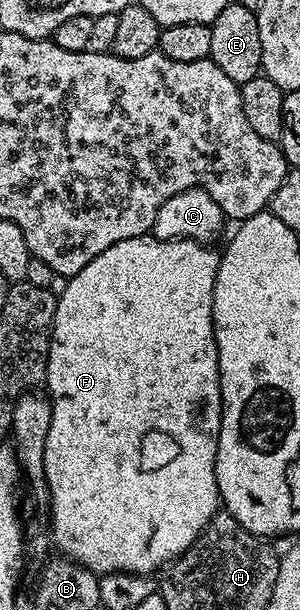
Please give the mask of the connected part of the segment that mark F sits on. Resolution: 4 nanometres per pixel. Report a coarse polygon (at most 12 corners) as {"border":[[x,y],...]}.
{"border":[[201,241],[57,294],[52,545],[153,574],[219,512]]}

